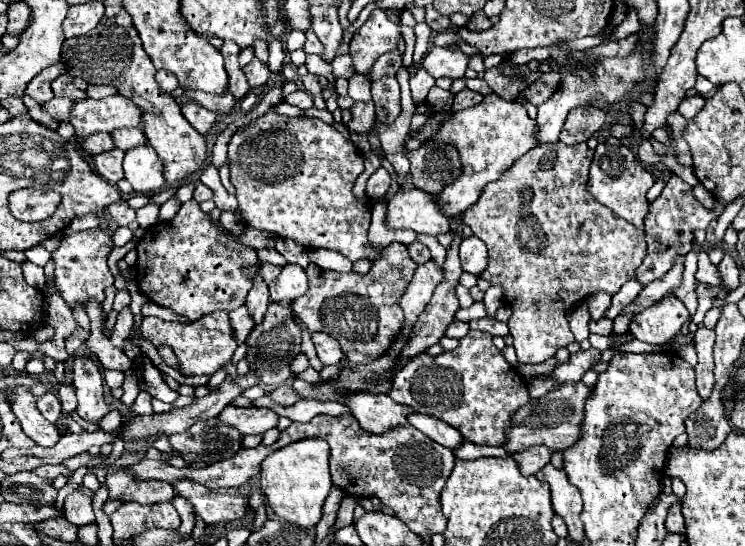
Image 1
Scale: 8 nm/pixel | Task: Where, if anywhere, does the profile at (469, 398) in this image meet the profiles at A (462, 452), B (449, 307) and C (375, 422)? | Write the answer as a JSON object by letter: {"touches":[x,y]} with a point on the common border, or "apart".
{"A":{"touches":[483,444]},"B":{"touches":[410,358]},"C":{"touches":[401,403]}}

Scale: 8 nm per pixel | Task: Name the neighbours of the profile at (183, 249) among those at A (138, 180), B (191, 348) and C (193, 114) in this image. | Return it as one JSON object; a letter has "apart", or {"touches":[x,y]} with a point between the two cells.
{"A":"apart","B":{"touches":[209,312]},"C":"apart"}

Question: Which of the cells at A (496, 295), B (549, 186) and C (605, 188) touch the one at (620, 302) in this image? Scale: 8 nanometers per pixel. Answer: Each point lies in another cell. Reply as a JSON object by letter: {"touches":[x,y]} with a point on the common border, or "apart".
{"A":"apart","B":{"touches":[622,285]},"C":"apart"}

